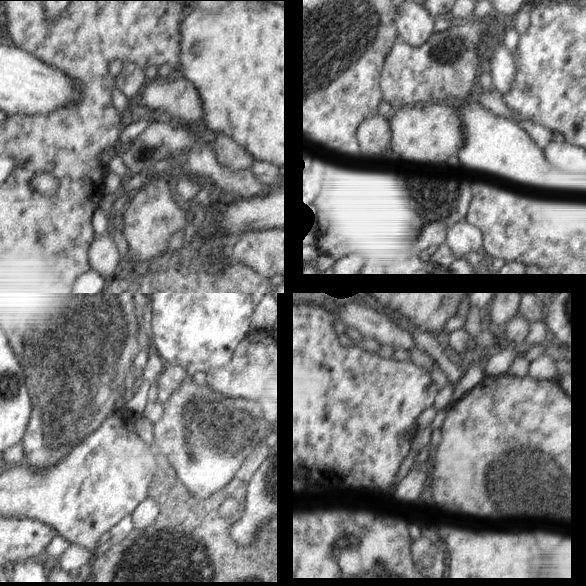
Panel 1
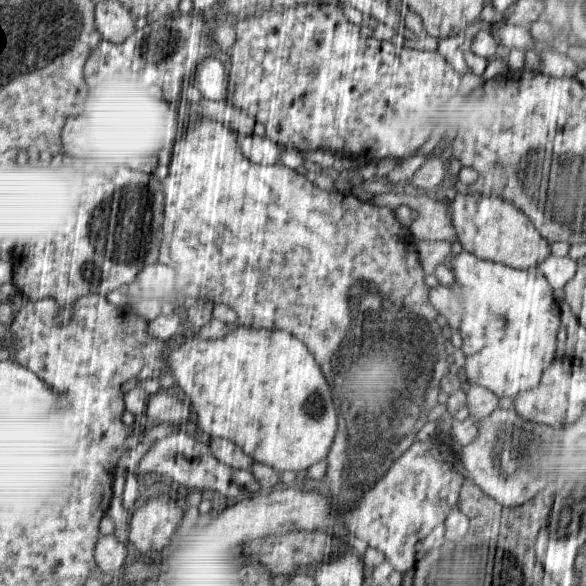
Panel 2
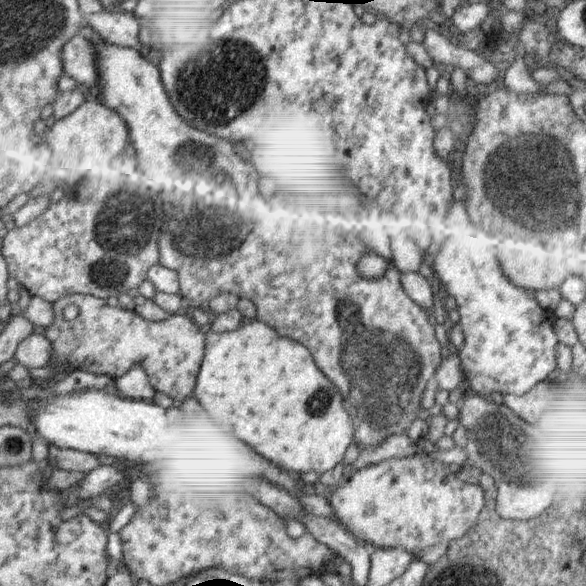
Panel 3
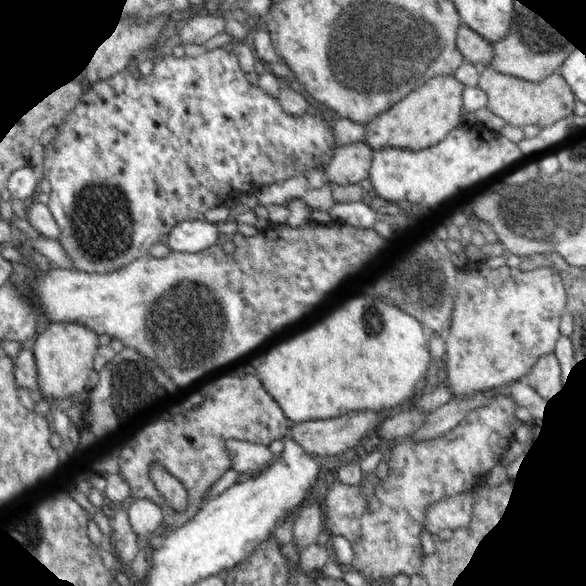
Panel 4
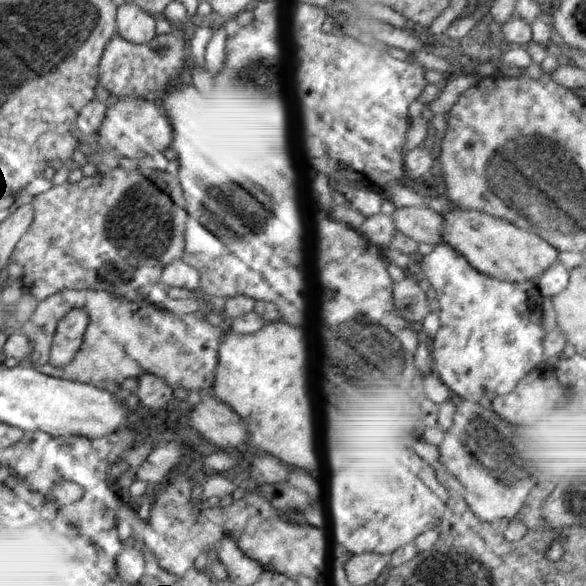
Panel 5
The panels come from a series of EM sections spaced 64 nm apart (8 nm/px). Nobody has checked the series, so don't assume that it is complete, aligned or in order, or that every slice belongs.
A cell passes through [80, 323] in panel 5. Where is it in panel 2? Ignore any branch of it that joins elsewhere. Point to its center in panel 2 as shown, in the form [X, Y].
[91, 227]

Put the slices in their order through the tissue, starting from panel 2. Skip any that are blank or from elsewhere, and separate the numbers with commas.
2, 1, 5, 4, 3

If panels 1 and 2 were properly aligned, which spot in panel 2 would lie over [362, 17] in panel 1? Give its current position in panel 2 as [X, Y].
[63, 14]

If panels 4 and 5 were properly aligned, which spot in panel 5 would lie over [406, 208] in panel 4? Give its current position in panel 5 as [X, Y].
[422, 294]

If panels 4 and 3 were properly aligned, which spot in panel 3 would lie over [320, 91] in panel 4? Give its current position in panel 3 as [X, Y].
[465, 164]

